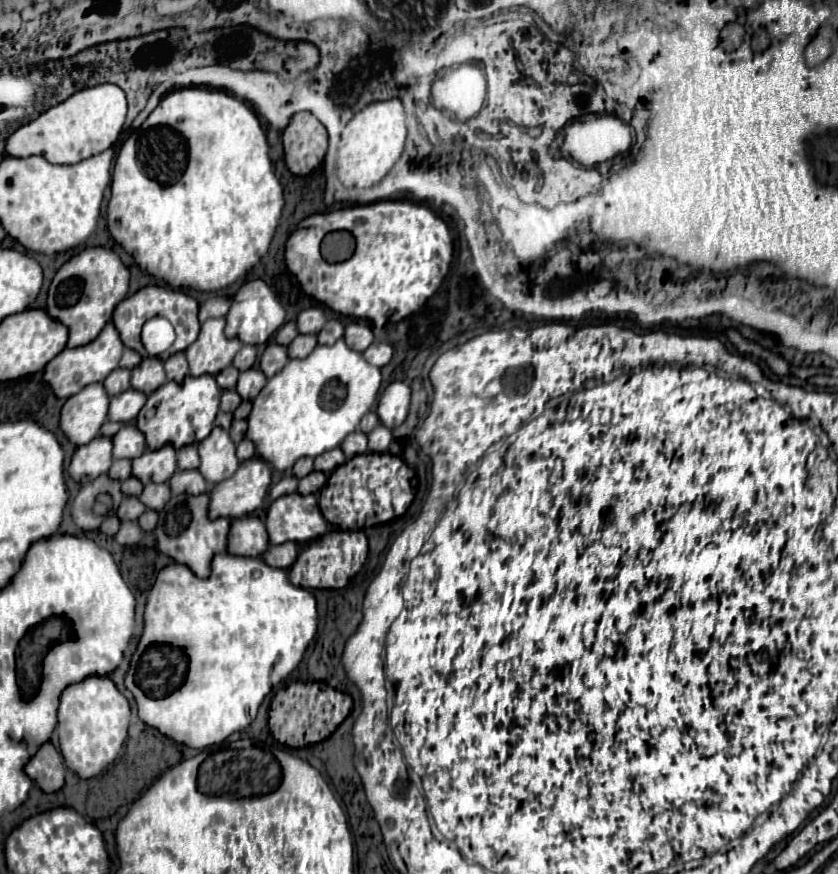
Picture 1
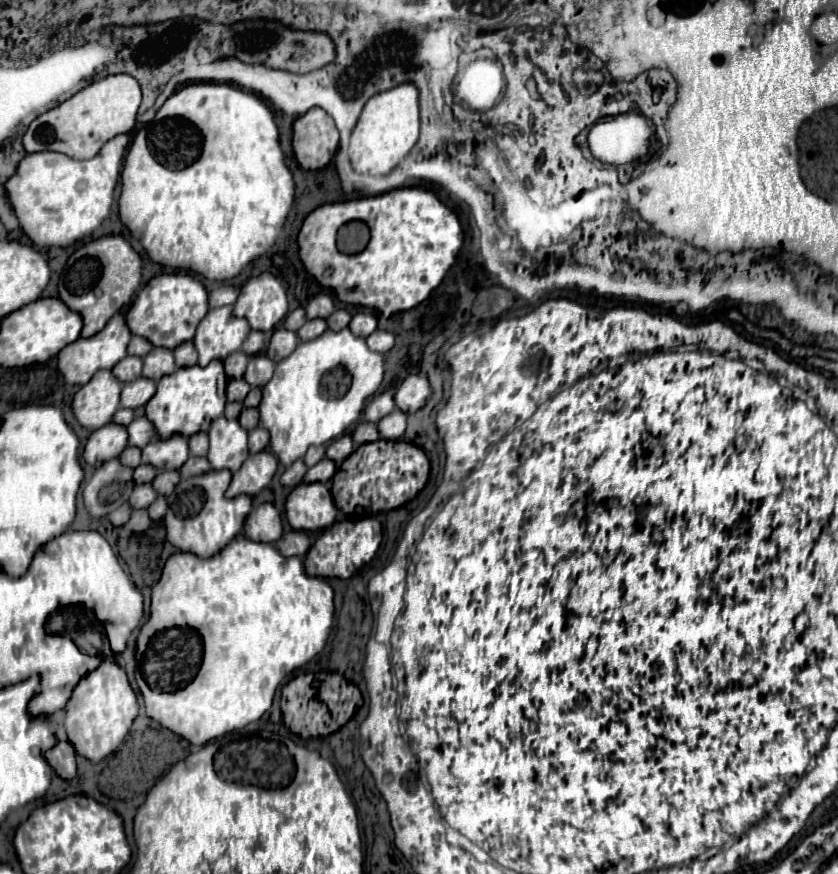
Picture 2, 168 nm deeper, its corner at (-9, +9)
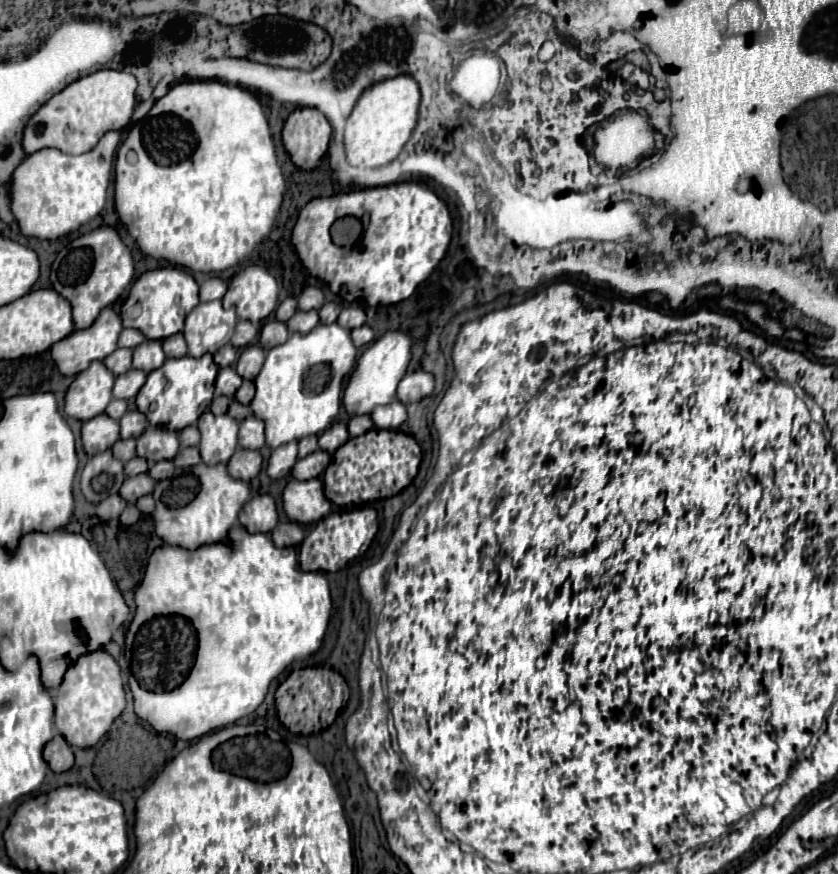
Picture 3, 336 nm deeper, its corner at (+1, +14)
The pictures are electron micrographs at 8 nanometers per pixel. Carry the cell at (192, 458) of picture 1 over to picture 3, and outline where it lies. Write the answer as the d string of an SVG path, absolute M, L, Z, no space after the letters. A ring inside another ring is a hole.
M190 426L190 428L184 428L180 432L180 448L188 448L188 446L198 446L198 440L200 440L200 432L196 426Z

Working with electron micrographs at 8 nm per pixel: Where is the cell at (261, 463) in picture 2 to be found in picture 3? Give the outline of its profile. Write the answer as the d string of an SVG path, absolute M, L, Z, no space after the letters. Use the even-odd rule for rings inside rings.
M238 448L228 462L228 474L238 480L250 480L258 476L262 468L262 456L256 450Z

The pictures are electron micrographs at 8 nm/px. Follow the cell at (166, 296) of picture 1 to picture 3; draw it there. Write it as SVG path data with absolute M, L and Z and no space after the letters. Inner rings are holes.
M156 268L144 272L130 288L128 298L122 304L124 328L136 328L146 338L162 340L176 332L182 332L184 320L192 308L198 306L198 284L190 274L180 268Z

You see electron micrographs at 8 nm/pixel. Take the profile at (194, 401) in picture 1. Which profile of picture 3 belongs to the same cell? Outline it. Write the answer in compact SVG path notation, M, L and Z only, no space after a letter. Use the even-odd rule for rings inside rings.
M204 354L200 358L184 356L184 358L168 358L162 368L148 374L146 384L140 388L136 396L136 406L146 414L148 422L156 428L166 428L180 432L182 428L196 424L202 412L210 408L214 390L208 388L208 382L214 382L218 374L218 366L212 360L212 354Z

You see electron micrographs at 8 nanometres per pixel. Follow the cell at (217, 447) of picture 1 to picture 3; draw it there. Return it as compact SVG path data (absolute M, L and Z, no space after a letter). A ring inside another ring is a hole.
M204 412L198 420L198 428L202 434L202 442L198 446L202 462L226 464L238 444L238 422L228 414L216 416L212 412Z

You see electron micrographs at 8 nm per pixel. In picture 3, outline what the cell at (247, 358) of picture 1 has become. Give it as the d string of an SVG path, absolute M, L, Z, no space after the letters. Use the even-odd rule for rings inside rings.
M240 320L236 330L234 330L234 336L232 336L230 344L234 348L244 348L244 346L252 344L256 340L256 336L258 336L258 328L248 320Z

